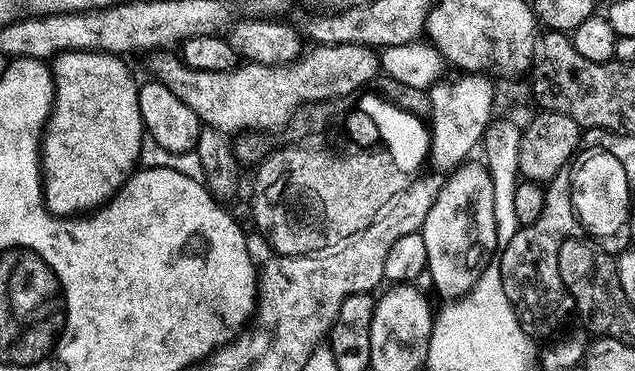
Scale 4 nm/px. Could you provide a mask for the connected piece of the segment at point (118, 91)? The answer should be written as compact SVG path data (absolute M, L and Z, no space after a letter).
M61 54L51 62L52 77L56 80L56 103L50 119L50 128L47 130L42 147L44 198L51 213L57 215L84 215L89 211L95 210L97 207L111 201L137 168L136 160L140 157L140 148L143 147L144 141L146 142L144 120L140 114L140 91L138 81L132 78L131 71L120 61L123 60L119 56L111 54Z

